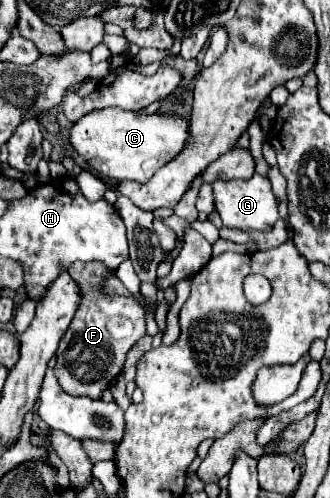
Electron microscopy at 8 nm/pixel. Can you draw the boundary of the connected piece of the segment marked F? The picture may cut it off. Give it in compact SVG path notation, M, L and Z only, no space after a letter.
M75 262L69 268L69 274L77 284L81 284L83 302L69 330L59 342L55 376L67 394L99 400L101 394L121 374L129 348L145 336L145 310L133 298L117 294L107 296L99 292L99 286L103 286L101 282L107 276L113 276L113 270L101 262Z

